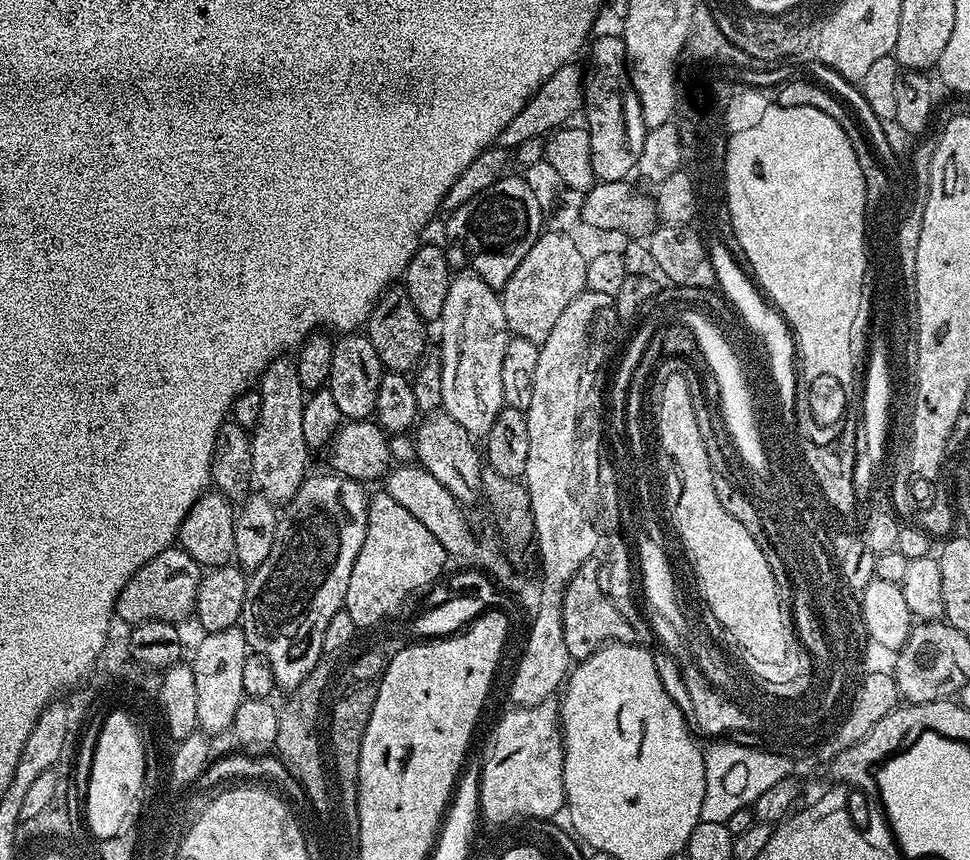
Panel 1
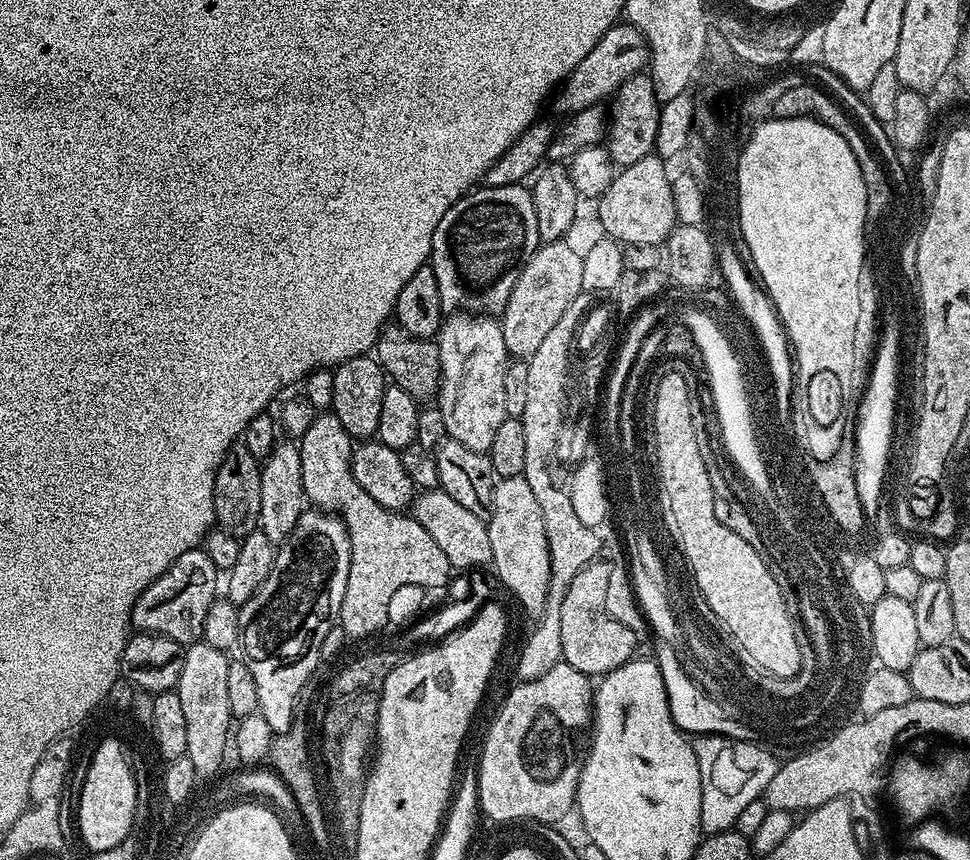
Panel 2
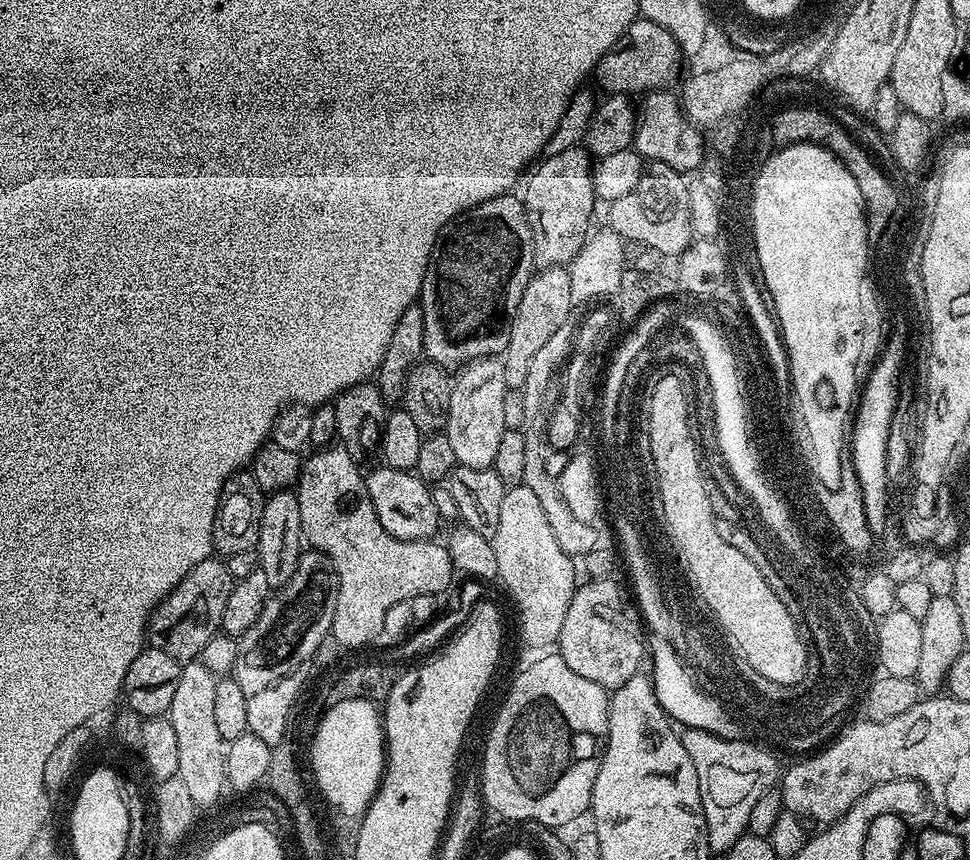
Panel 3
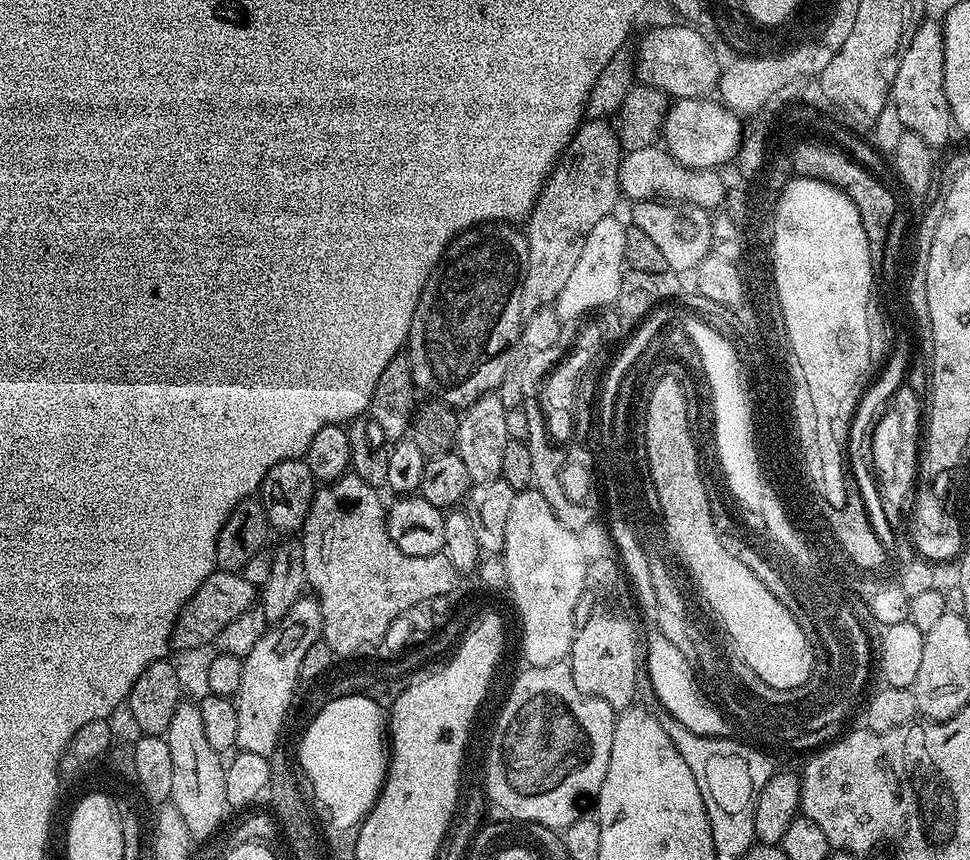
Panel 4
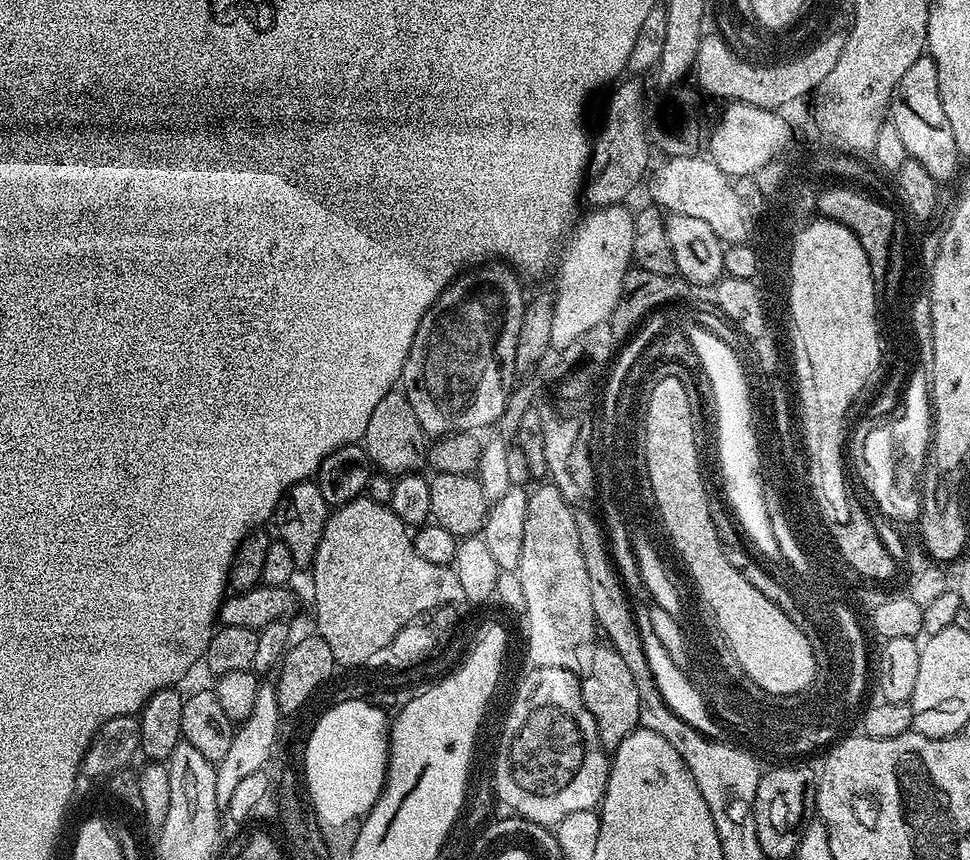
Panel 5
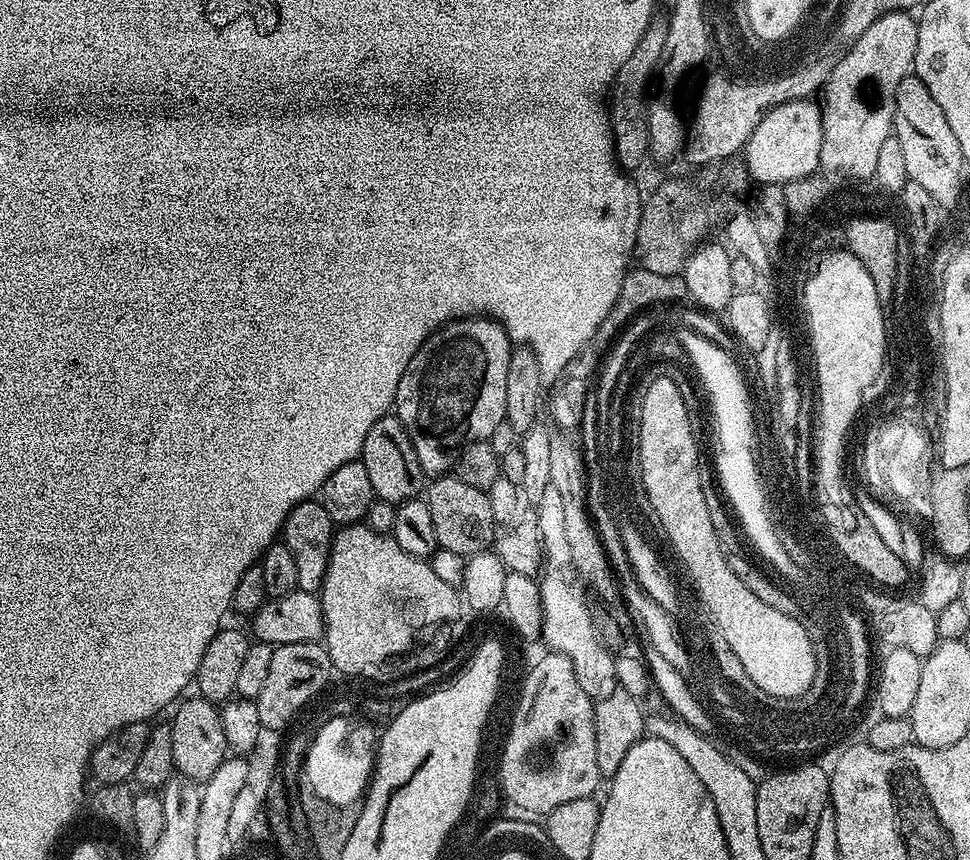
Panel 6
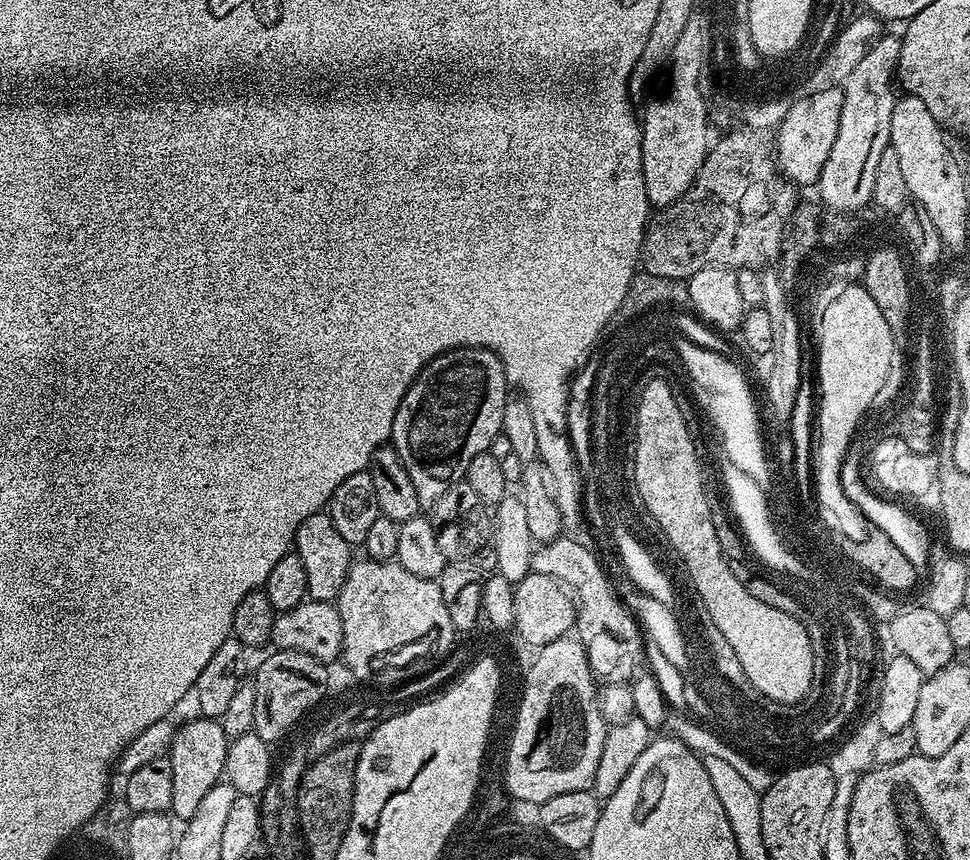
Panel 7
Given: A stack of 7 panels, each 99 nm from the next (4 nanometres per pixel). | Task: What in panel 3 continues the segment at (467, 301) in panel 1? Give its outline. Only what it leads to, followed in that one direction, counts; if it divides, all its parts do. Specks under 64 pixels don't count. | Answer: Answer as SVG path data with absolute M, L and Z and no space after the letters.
M481 358L468 363L459 369L460 377L451 381L449 414L446 425L446 435L450 447L454 449L454 458L459 466L470 466L474 470L492 468L495 456L498 454L498 445L502 442L504 426L504 409L506 394L510 389L504 381L503 359Z

